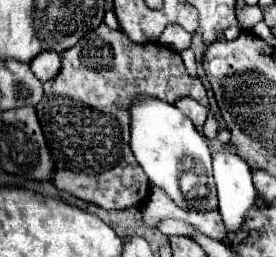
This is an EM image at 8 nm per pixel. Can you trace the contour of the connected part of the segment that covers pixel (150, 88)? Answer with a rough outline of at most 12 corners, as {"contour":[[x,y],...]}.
{"contour":[[104,22],[36,104],[52,182],[140,208],[138,96],[208,104],[178,52]]}

